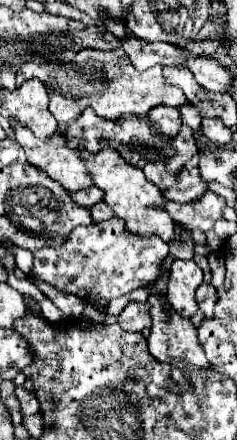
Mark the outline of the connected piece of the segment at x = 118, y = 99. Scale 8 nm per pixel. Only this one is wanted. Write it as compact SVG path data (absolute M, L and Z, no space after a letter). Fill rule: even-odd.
M84 49L76 55L76 61L70 63L48 63L48 65L24 63L18 69L16 79L18 83L24 83L30 77L60 79L60 91L50 93L50 111L56 115L60 127L66 127L68 123L76 121L86 107L94 107L100 117L120 119L122 115L146 117L148 111L158 105L170 107L188 105L188 99L184 97L182 89L168 85L164 81L162 65L156 65L150 71L138 71L130 63L130 59L126 59L126 53L122 49L114 51Z

